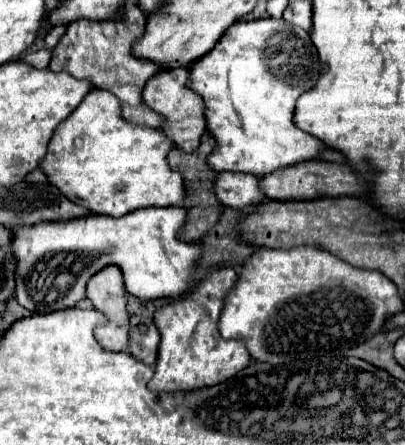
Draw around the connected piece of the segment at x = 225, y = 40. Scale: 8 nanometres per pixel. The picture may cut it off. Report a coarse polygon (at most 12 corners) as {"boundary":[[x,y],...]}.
{"boundary":[[238,21],[190,65],[208,165],[262,177],[324,147],[294,123],[318,51]]}

